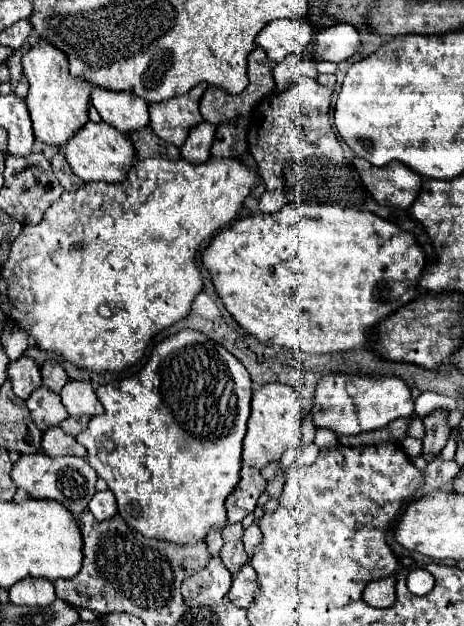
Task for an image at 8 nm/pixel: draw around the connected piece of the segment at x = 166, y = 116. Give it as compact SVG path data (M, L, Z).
M198 84L188 94L172 98L166 102L150 104L150 128L158 138L174 146L182 146L188 138L188 132L204 122L198 112L198 102L206 90L206 84Z

